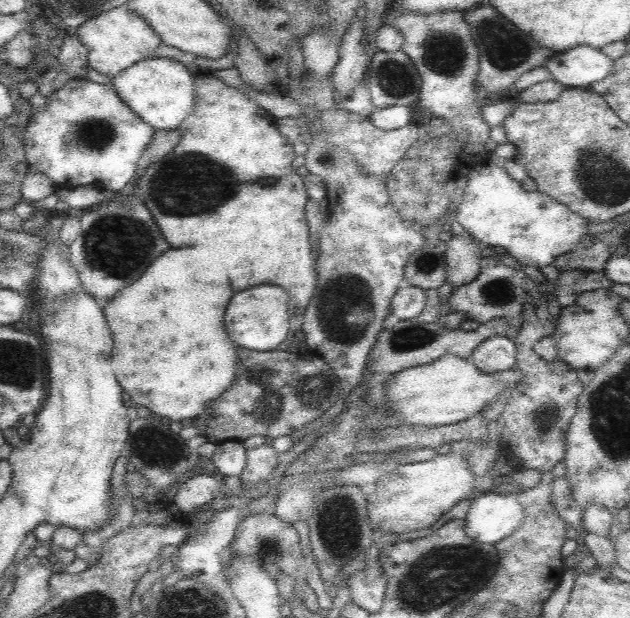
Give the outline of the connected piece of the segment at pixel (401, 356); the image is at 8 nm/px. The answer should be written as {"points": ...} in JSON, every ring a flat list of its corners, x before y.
{"points":[[388,314,383,320,384,328,382,335,377,338,366,362,366,367,370,367,374,372,386,372,392,375,398,374,401,370,415,366,430,364,444,356,453,354,460,358,468,358,477,350,477,347,492,336,510,335,510,325,505,318,494,318,485,323,480,323,476,330,449,330,438,321,424,322,418,317,410,319,400,319,394,314]]}

